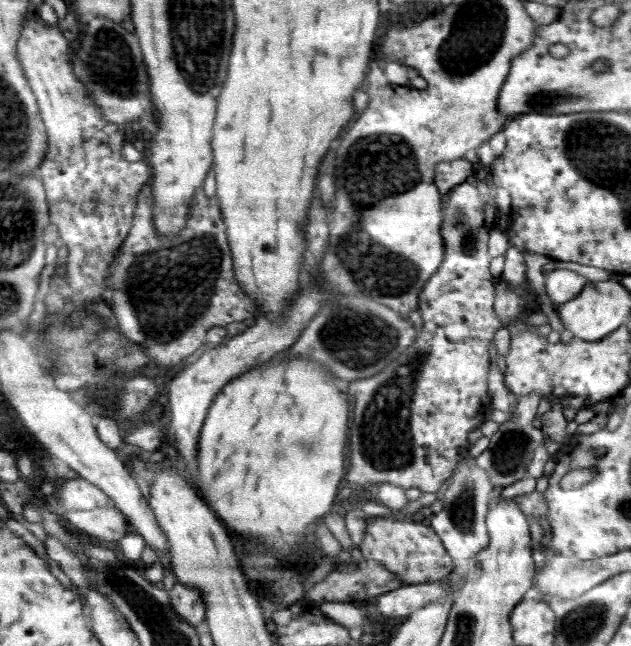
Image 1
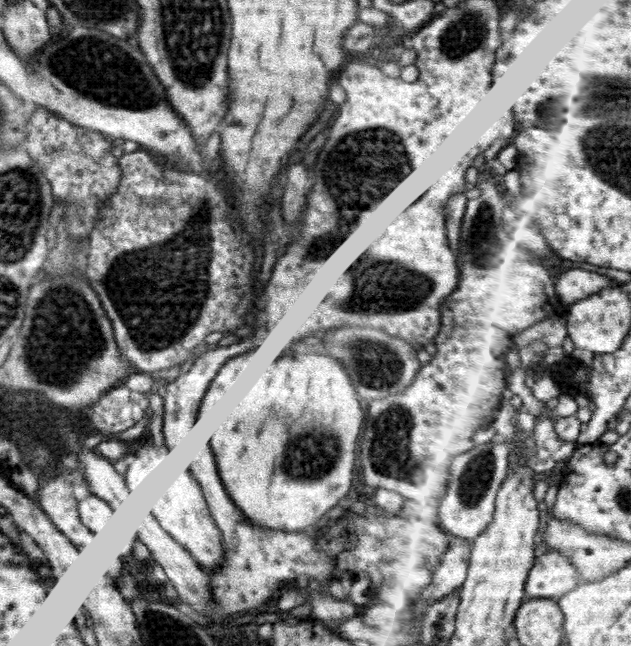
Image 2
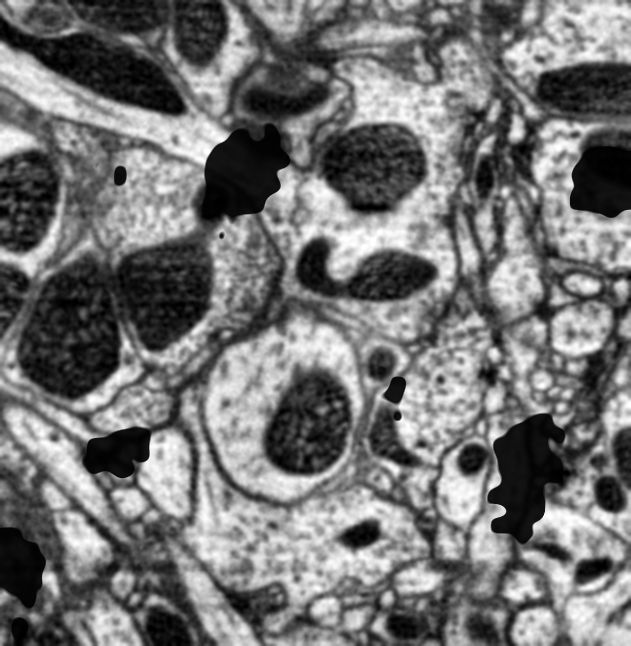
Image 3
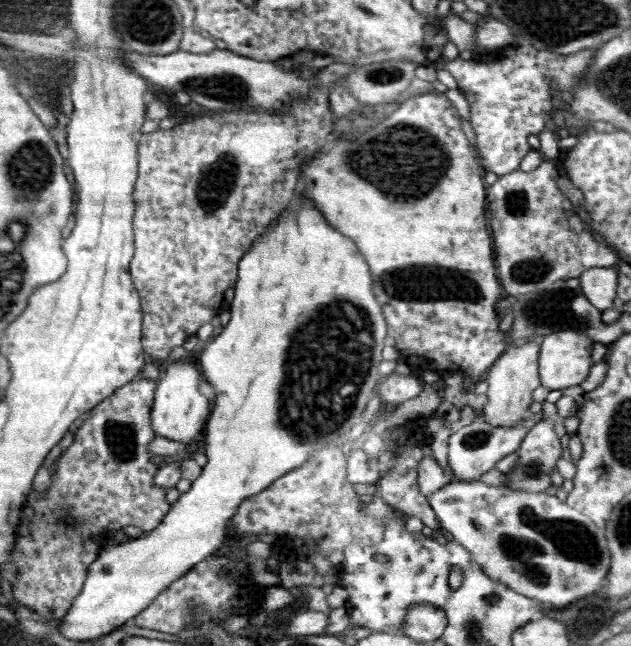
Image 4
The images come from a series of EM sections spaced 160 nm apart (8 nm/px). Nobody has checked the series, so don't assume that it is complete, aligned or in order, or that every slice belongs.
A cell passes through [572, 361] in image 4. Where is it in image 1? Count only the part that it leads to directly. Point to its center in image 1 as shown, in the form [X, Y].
[594, 315]

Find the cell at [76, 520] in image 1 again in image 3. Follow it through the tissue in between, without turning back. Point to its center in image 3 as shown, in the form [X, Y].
[131, 503]

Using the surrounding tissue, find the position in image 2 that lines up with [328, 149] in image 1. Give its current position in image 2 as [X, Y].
[319, 150]

